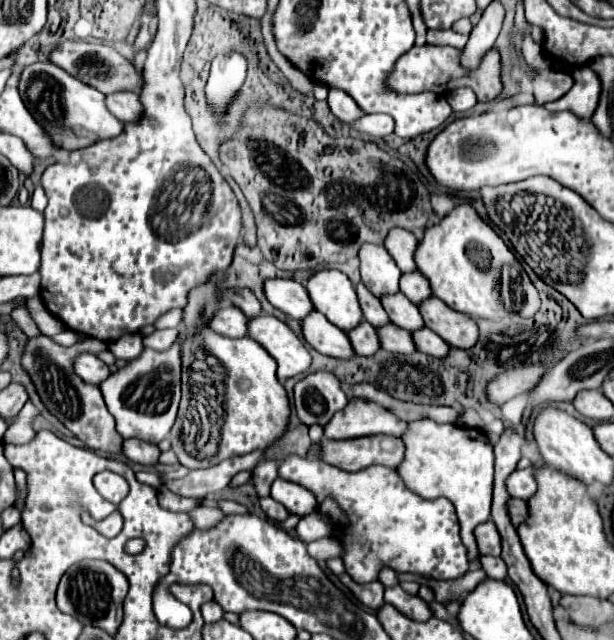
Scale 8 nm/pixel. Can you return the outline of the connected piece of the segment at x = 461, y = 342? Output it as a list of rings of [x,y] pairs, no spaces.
[[[429,297],[427,301],[419,305],[419,309],[421,309],[425,325],[431,331],[435,331],[451,347],[471,349],[471,345],[477,343],[479,339],[477,323],[471,317],[459,311],[453,311],[441,299]]]

